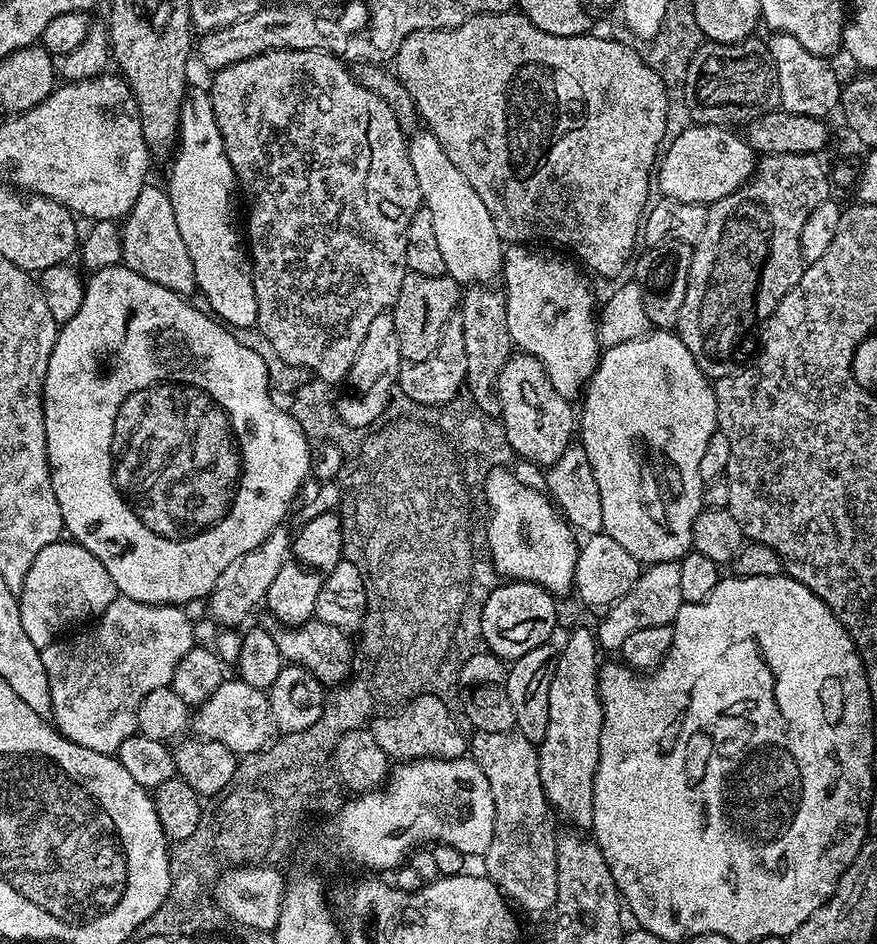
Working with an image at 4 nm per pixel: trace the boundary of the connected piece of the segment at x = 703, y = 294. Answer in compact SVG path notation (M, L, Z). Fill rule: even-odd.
M816 154L764 156L749 183L734 194L707 205L708 217L702 238L692 249L686 298L676 319L675 333L694 354L698 366L709 378L739 372L757 351L758 333L769 314L787 292L800 281L806 262L800 250L800 235L806 218L823 200L829 199L830 176Z

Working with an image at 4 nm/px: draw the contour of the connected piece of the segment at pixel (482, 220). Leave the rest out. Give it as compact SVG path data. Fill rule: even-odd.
M431 130L411 133L408 142L410 166L418 178L420 199L423 207L430 210L434 218L434 235L446 262L446 273L461 286L488 284L501 275L504 267L505 245L498 230L494 230L494 218L482 203L482 198L474 194L474 186L466 182L466 174L446 158L438 138Z

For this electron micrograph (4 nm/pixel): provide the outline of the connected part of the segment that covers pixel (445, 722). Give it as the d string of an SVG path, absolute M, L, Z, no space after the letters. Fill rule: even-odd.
M424 693L403 705L400 714L388 712L377 715L370 724L370 731L391 761L414 762L418 759L461 759L466 752L464 736L456 722L451 705L432 693Z

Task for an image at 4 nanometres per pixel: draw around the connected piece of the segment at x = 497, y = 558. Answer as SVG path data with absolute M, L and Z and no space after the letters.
M507 467L493 468L484 480L483 498L488 518L488 549L497 573L509 581L525 580L542 586L547 592L571 593L574 588L574 566L578 551L577 533L568 524L557 505L541 489L523 484Z

